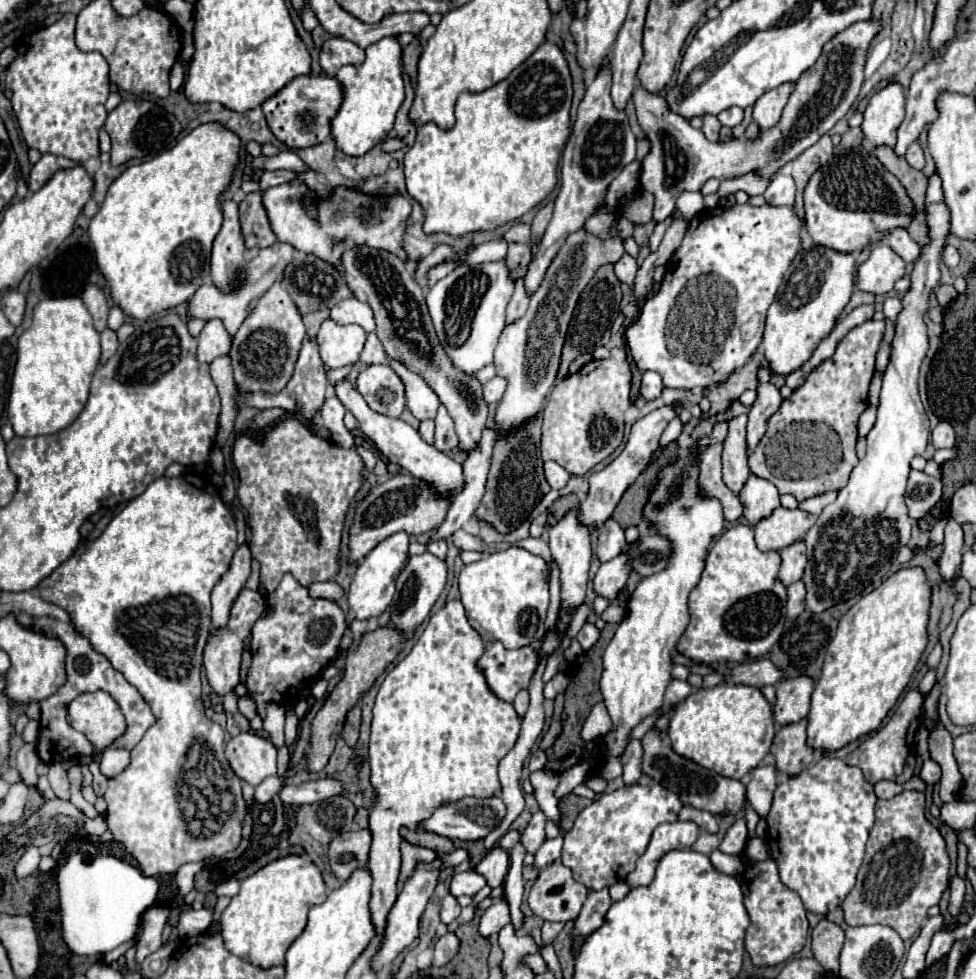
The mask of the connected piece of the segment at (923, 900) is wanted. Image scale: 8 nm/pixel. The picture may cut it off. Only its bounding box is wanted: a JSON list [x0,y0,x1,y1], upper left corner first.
[842,791,950,941]

